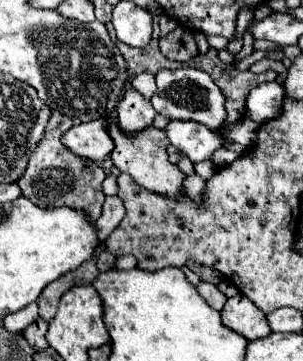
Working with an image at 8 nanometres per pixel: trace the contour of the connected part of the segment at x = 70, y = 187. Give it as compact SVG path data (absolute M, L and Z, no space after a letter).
M52 111L50 123L46 127L46 135L42 137L42 141L30 155L28 167L26 167L24 175L18 179L18 185L20 185L24 197L30 197L34 203L38 203L42 207L68 205L74 209L84 209L88 219L96 221L102 211L102 205L104 205L102 181L104 181L106 173L96 161L82 159L60 143L60 137L70 127L72 127L72 119L68 115L62 115L60 111Z

